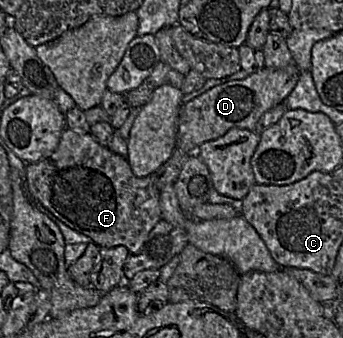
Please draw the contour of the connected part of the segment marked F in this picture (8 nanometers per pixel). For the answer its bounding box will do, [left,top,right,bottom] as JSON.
[26,128,162,254]

